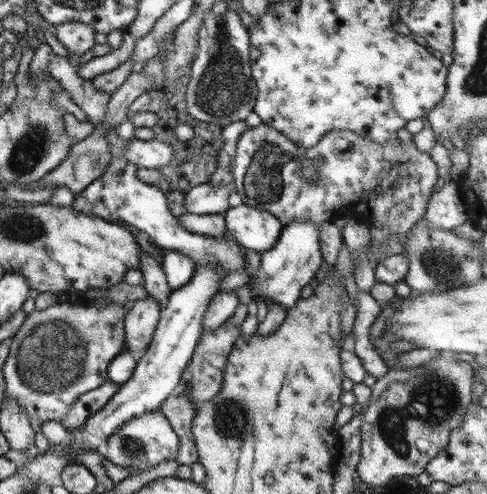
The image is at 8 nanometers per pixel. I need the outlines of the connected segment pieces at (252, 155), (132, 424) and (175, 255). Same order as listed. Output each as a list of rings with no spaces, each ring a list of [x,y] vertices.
[[[262,123],[246,128],[239,135],[229,171],[231,185],[241,197],[242,204],[269,212],[283,227],[294,220],[321,223],[341,217],[358,218],[366,224],[391,229],[399,236],[403,236],[414,222],[423,219],[427,199],[438,176],[436,164],[427,153],[417,150],[412,137],[407,145],[401,144],[395,136],[379,144],[351,131],[330,130],[315,146],[300,150],[278,130]]]
[[[156,409],[125,421],[107,438],[107,442],[101,450],[105,460],[111,464],[141,472],[155,467],[163,461],[173,461],[178,449],[178,437],[173,433],[169,421]]]
[[[171,249],[161,250],[159,265],[171,291],[181,288],[192,277],[195,267],[194,262],[187,255]]]

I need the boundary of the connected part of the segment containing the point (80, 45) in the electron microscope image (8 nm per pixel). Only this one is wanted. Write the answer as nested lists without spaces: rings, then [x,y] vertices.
[[[67,21],[55,25],[53,34],[59,44],[64,46],[69,53],[80,56],[87,52],[94,44],[94,30],[79,21]]]

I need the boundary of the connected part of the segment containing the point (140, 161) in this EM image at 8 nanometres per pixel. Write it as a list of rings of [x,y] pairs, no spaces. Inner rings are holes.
[[[133,138],[123,148],[121,156],[137,168],[159,170],[170,162],[174,155],[172,151],[172,146],[162,140]]]

